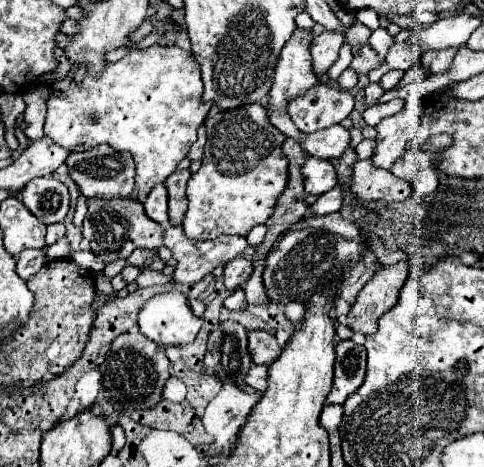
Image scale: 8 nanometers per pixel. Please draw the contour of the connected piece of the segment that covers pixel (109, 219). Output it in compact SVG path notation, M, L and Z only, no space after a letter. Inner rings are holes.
M92 197L88 199L88 213L84 217L82 225L84 239L90 241L92 251L104 261L116 261L118 257L128 257L134 249L158 249L162 247L162 233L164 229L154 223L144 211L142 203L132 197L112 197L112 199L102 199L102 197Z

